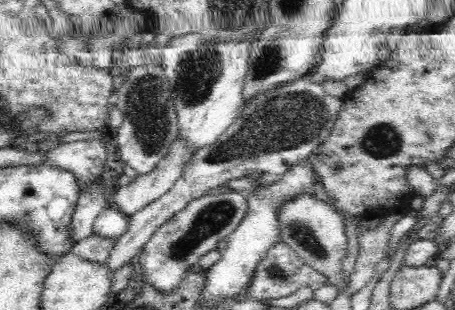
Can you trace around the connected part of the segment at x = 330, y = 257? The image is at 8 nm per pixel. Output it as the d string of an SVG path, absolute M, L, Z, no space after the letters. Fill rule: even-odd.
M299 194L288 203L281 204L277 210L279 234L276 242L284 242L295 251L305 264L319 276L328 279L328 285L341 286L341 258L345 256L347 237L343 217L321 199L312 194Z

